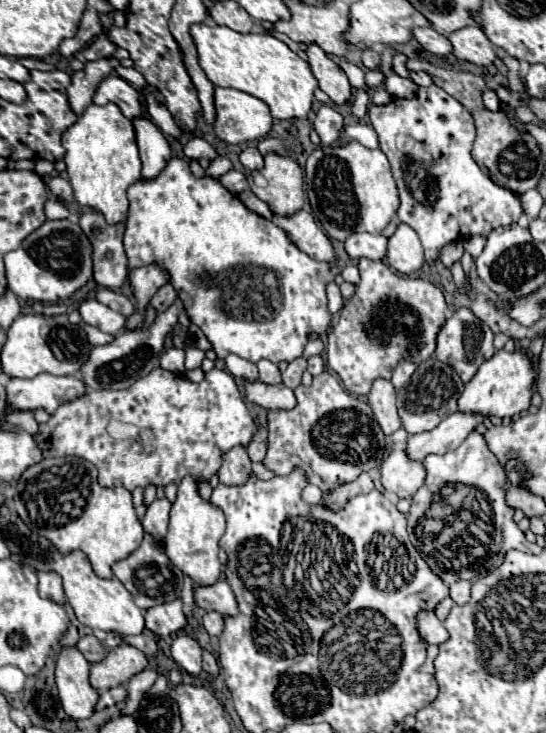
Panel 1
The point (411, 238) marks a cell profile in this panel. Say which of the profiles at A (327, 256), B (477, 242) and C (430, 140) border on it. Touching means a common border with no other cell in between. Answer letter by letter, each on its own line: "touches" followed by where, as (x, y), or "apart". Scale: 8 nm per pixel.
A: apart
B: apart
C: touches (417, 236)

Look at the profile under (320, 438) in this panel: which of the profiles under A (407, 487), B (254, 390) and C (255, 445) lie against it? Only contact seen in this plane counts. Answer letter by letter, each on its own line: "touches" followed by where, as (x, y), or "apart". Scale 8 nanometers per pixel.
A: touches (382, 460)
B: touches (286, 408)
C: touches (265, 451)

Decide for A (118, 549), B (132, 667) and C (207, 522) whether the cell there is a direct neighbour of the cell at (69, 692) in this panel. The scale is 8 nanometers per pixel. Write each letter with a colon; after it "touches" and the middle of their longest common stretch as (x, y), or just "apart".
A: apart
B: touches (89, 681)
C: apart

